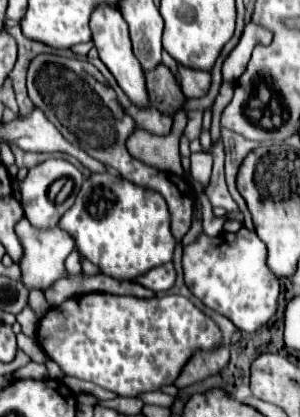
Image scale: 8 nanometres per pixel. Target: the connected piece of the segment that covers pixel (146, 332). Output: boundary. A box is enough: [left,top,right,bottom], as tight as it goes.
[37,293,221,397]

